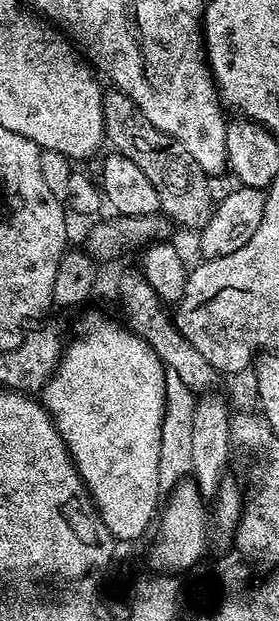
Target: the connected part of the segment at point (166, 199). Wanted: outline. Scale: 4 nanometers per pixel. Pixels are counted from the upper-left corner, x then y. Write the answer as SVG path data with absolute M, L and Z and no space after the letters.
M107 91L103 94L103 131L106 144L114 152L125 155L141 172L149 178L149 183L157 187L159 208L166 216L170 217L176 226L184 225L187 229L202 230L213 212L211 201L211 185L208 174L202 167L181 147L177 139L173 139L165 131L153 127L149 119L129 99L129 95L118 91Z

